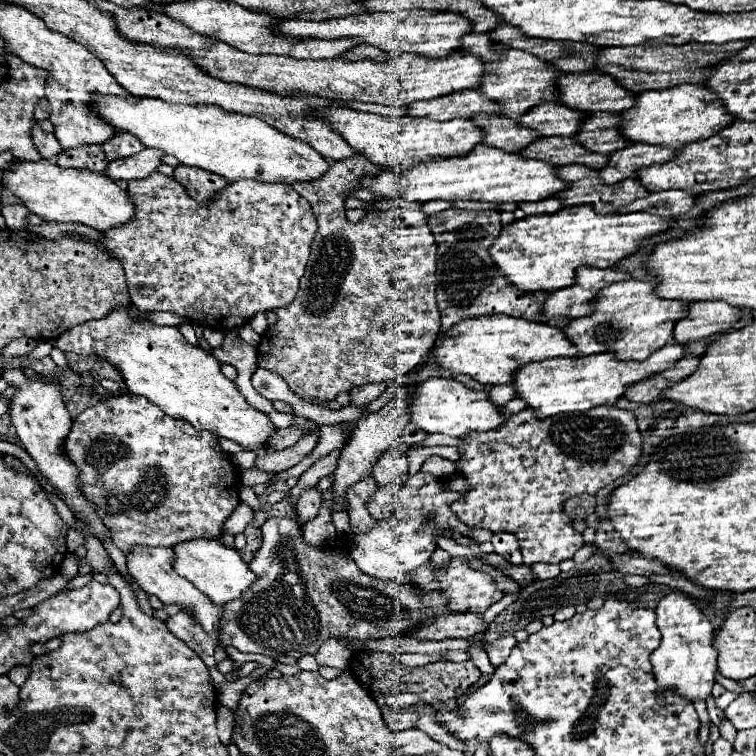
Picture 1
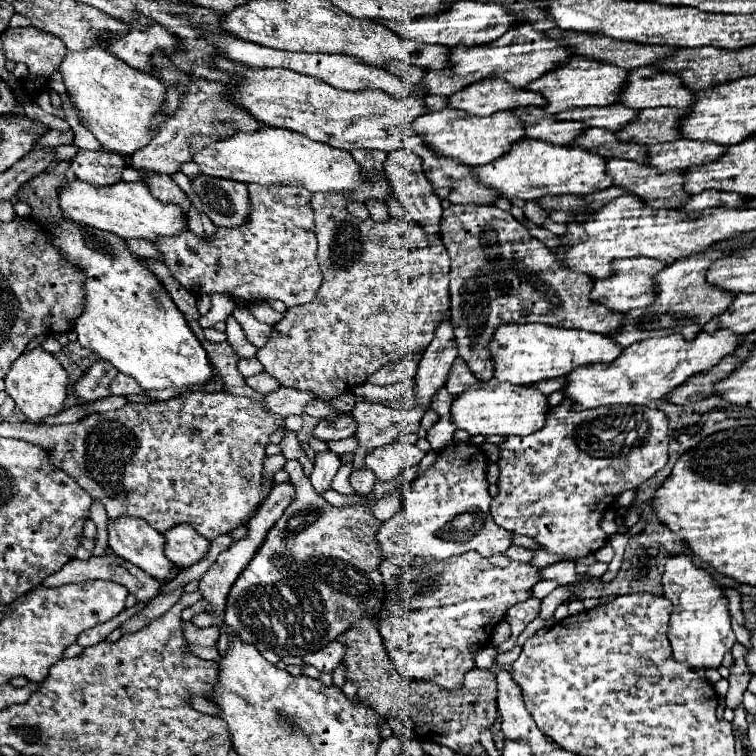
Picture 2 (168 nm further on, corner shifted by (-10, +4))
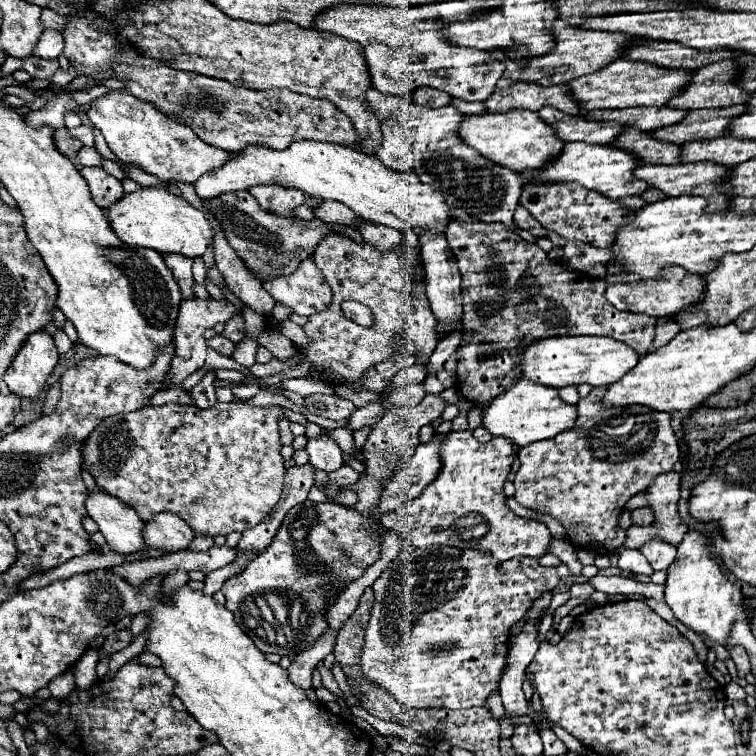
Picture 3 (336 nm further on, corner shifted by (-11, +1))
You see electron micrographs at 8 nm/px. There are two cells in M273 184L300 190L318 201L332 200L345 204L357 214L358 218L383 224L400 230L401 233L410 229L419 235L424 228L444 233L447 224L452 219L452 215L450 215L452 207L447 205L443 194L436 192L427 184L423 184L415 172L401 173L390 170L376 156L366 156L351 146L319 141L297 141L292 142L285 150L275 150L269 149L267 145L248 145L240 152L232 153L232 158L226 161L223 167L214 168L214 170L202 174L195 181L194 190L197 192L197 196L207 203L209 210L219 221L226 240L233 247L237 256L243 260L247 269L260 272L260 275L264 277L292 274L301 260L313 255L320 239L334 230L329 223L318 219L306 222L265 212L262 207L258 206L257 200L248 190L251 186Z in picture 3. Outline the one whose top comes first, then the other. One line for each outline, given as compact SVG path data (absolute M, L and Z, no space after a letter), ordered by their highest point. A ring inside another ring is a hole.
M297 141L285 148L285 150L269 149L267 145L248 145L240 152L232 153L232 158L220 168L214 168L202 174L194 183L194 190L197 196L203 201L215 199L215 196L226 195L229 192L249 190L251 186L273 185L285 186L300 190L304 194L313 196L318 201L337 201L345 204L357 214L358 218L368 222L379 223L385 226L400 230L414 230L419 235L422 229L431 229L434 232L444 233L446 226L451 221L451 206L447 205L441 192L423 184L415 172L401 173L390 170L376 156L366 156L353 149L335 143L319 141Z
M247 190L229 192L204 201L247 269L260 272L264 277L292 274L301 260L313 255L320 239L334 230L329 223L318 219L306 222L265 212Z

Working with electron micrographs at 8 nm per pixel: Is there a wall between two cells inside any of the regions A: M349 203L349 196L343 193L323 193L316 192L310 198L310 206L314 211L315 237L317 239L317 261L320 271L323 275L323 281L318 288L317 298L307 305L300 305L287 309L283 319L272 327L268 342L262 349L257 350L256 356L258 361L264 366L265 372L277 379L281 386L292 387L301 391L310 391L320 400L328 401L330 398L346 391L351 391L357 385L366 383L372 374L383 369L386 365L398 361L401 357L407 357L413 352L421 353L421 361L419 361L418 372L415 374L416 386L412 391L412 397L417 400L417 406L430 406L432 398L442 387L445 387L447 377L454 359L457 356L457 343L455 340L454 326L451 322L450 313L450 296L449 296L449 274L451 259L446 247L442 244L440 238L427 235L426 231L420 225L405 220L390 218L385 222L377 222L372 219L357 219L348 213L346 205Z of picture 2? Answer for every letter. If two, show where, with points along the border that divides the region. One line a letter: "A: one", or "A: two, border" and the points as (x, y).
A: two, border (448, 316), (437, 325), (433, 332), (433, 337), (422, 351)

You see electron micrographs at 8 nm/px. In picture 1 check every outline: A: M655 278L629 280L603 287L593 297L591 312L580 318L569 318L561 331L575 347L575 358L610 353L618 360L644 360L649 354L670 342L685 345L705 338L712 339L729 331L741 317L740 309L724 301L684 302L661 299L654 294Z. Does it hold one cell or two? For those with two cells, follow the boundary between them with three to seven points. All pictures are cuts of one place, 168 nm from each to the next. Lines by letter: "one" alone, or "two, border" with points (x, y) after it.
A: two, border (689, 302), (684, 313), (672, 325), (673, 341)

